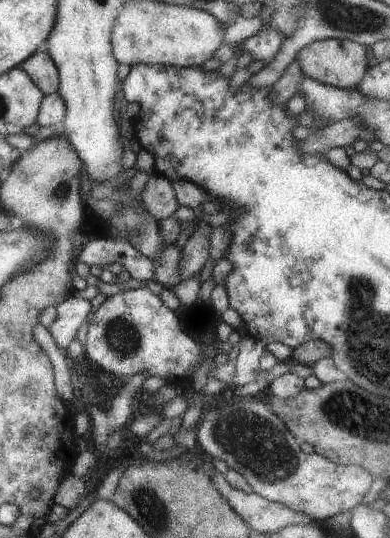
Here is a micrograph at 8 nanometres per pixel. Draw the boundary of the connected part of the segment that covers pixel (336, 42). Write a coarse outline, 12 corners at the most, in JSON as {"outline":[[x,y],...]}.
{"outline":[[326,38],[295,53],[306,78],[347,90],[368,68],[366,46]]}

